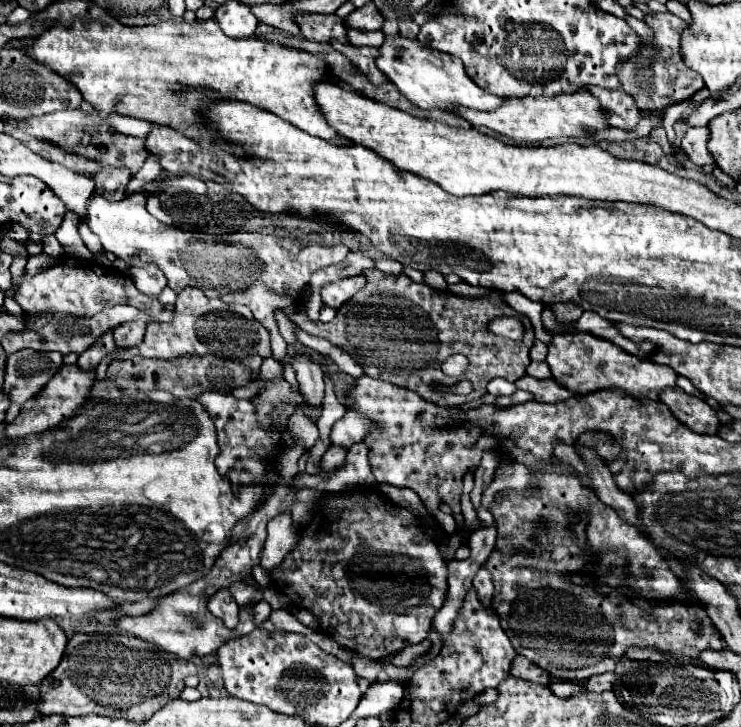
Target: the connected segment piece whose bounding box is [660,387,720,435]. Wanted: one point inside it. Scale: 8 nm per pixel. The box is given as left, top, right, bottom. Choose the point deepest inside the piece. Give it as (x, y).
(697, 414)

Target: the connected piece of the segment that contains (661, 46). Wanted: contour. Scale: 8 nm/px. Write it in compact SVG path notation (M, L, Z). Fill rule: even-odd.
M652 13L646 15L646 23L654 29L654 43L658 47L658 51L652 53L650 57L660 65L650 65L648 59L644 67L640 65L640 69L634 69L634 63L628 61L618 67L618 79L622 83L622 89L636 99L640 111L660 111L676 101L690 99L694 93L698 93L704 87L704 81L696 71L690 71L682 63L680 41L682 41L682 31L686 31L686 21L682 21L672 13Z

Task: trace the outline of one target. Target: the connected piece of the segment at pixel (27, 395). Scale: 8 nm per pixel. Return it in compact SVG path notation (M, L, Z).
M22 349L6 359L2 393L10 403L24 405L62 367L62 353Z

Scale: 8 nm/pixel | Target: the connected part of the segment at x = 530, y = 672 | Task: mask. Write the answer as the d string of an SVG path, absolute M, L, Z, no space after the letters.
M518 655L512 661L512 675L520 677L520 679L528 679L532 683L542 683L542 685L550 685L552 683L550 673L546 669L538 667L536 663L530 663L524 655Z

